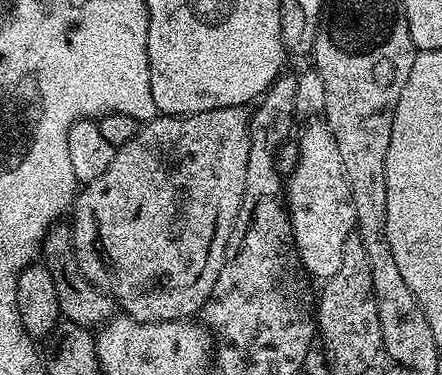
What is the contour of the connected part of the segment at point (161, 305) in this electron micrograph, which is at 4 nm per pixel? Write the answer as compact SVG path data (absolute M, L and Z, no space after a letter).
M243 106L219 108L198 114L183 114L180 116L158 116L144 123L138 129L135 137L125 146L114 149L111 165L107 172L99 176L99 180L91 180L80 187L71 207L73 222L73 247L75 260L79 260L79 268L88 282L103 283L104 289L118 307L121 306L128 317L140 322L176 322L189 320L196 312L204 311L206 302L213 295L215 280L219 280L219 272L225 263L225 250L229 240L235 233L235 227L240 219L247 184L247 156L249 155L249 115L250 111Z

